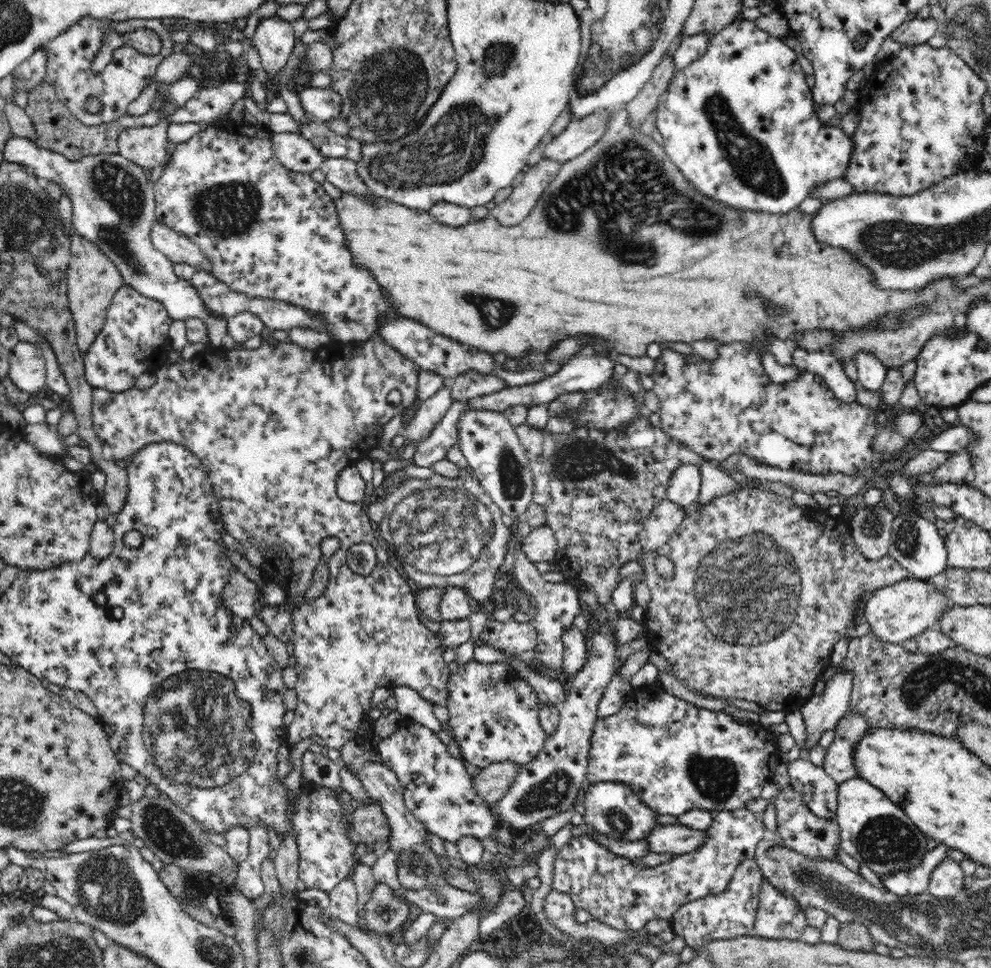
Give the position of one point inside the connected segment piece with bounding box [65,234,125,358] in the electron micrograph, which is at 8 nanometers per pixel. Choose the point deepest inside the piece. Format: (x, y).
(92, 279)

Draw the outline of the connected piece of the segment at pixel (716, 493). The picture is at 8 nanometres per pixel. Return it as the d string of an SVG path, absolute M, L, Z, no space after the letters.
M701 458L703 458L703 464L699 468L701 472L699 498L693 508L688 510L687 516L690 516L690 511L700 510L701 506L712 502L714 498L730 494L740 488L738 481L735 481L728 472L717 467L714 462Z

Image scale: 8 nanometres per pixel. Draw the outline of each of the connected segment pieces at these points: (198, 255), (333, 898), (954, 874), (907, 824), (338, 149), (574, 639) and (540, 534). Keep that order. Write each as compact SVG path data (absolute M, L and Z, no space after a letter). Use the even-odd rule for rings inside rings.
M157 219L152 222L150 239L156 250L165 254L173 264L185 262L195 270L201 269L212 272L212 263L202 254L202 249L194 244L187 236L174 232L171 228L160 224Z
M351 877L338 883L329 893L329 902L328 914L334 915L334 917L349 926L360 929L358 924L360 910L358 910L357 904L357 889Z
M945 859L933 871L929 891L937 898L951 898L964 888L965 875L958 862Z
M859 776L838 785L837 823L840 846L860 865L864 864L875 874L892 876L896 872L914 870L928 850L930 837L910 820L879 788Z
M315 120L297 123L301 134L326 157L344 157L354 162L361 157L361 142L348 136L334 133L325 121Z
M570 625L570 628L563 630L561 639L563 642L562 672L570 679L584 668L588 660L585 633L575 625Z
M548 525L532 529L521 540L521 551L533 563L554 561L557 548L557 538Z

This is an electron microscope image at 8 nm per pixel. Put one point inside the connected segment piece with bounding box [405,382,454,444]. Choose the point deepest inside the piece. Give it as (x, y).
(431, 412)

